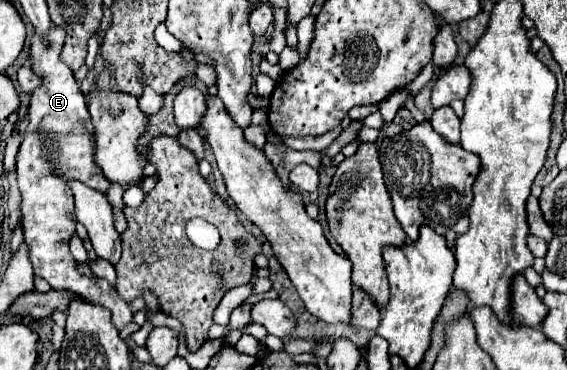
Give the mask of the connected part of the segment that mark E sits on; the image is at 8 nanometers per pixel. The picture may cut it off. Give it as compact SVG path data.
M52 25L48 39L50 45L44 45L40 37L32 37L30 61L32 69L36 69L36 73L42 77L42 85L32 93L28 109L30 121L16 155L18 189L22 195L24 215L22 231L28 245L28 257L34 265L36 277L46 279L54 289L72 289L72 293L80 293L92 305L94 301L100 301L102 307L112 311L114 323L118 325L118 329L122 329L134 319L130 305L106 279L100 279L96 275L82 275L76 269L76 259L70 253L70 239L76 233L76 227L70 227L70 215L74 217L74 225L78 223L78 219L74 215L74 193L68 183L76 179L100 193L108 193L110 181L104 177L102 169L94 161L94 127L86 107L86 97L80 91L72 69L68 69L68 65L60 61L64 29Z

